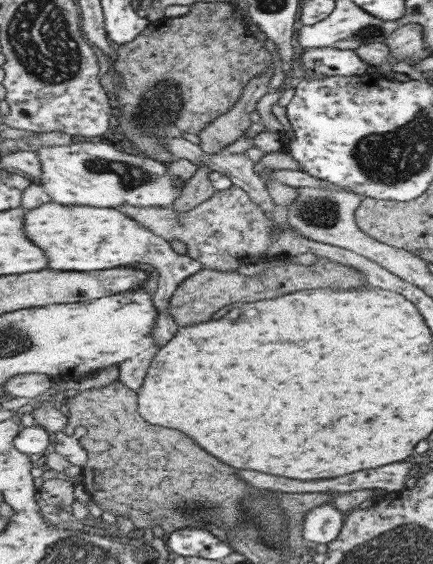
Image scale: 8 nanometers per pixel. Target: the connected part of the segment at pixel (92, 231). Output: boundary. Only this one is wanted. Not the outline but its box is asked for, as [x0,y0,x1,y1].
[25,202,204,345]

